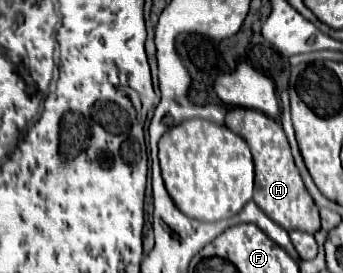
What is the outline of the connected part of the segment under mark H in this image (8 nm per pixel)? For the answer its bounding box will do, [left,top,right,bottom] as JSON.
[225,108,319,234]

